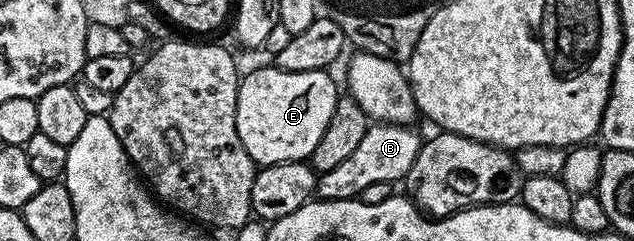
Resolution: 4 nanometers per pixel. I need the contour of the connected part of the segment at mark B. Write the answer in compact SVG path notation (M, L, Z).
M371 123L355 152L345 162L340 162L336 170L328 170L319 175L317 199L353 200L361 197L362 192L368 190L368 186L393 185L394 180L405 181L408 170L412 170L412 162L416 162L416 154L420 154L423 141L423 137L417 136L414 130L409 124Z

